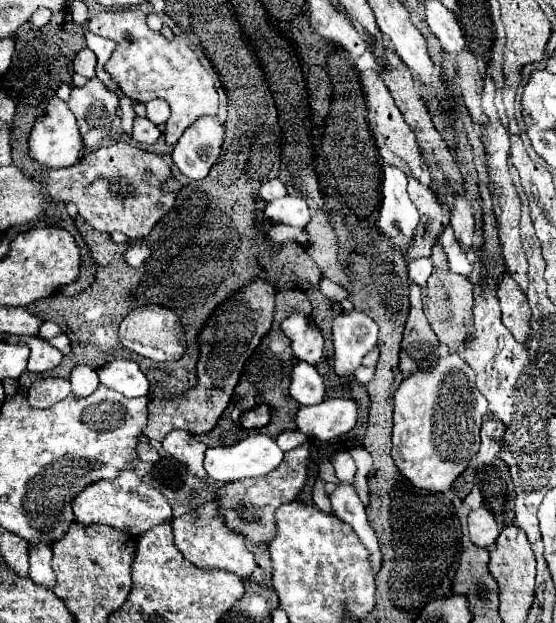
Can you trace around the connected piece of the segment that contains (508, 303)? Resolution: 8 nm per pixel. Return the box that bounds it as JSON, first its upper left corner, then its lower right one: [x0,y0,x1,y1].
[498,274,530,346]

